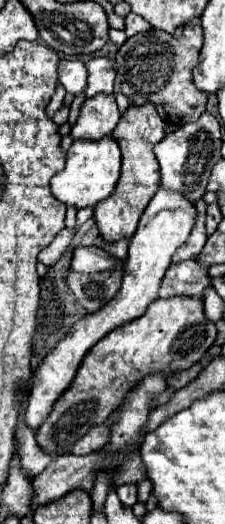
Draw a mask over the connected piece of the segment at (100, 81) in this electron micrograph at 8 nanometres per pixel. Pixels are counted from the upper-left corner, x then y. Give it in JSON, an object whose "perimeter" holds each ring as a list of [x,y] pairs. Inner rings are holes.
{"perimeter":[[[91,58],[87,62],[87,70],[89,70],[89,84],[85,88],[87,98],[97,94],[113,94],[115,68],[109,58]]]}

